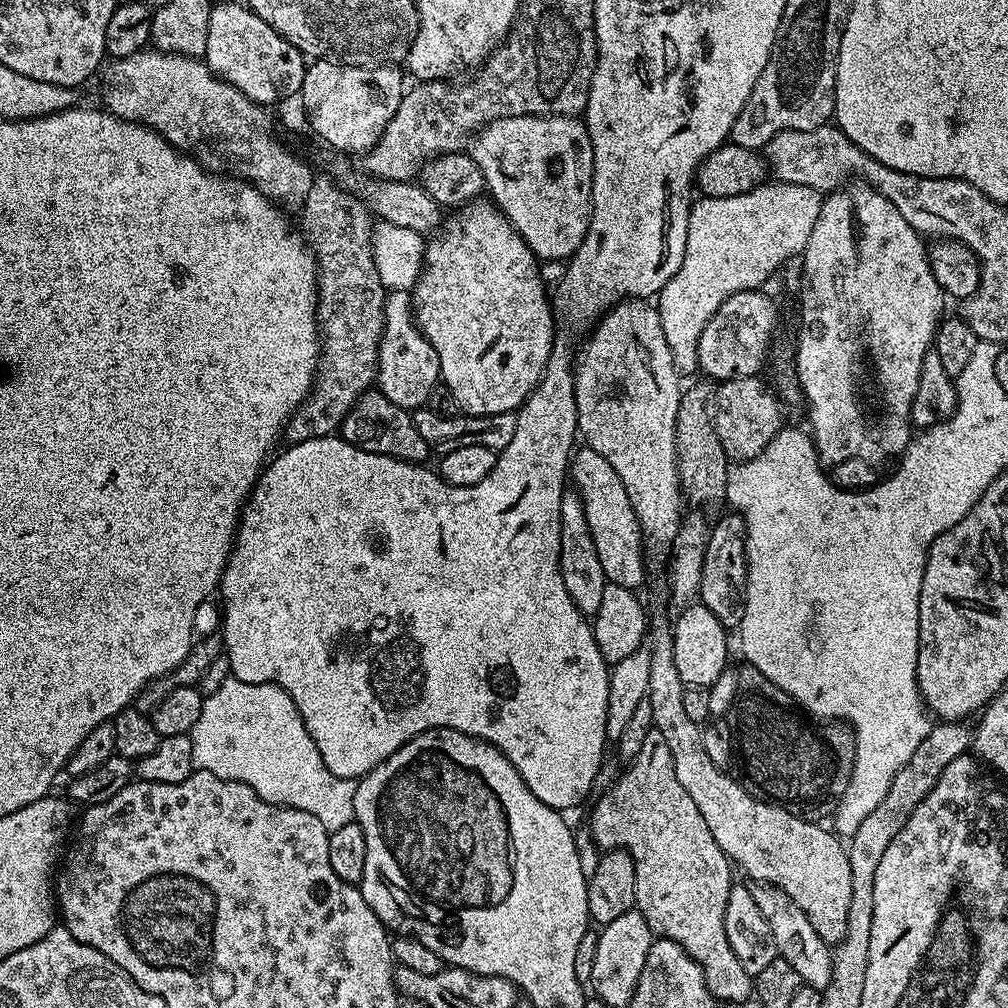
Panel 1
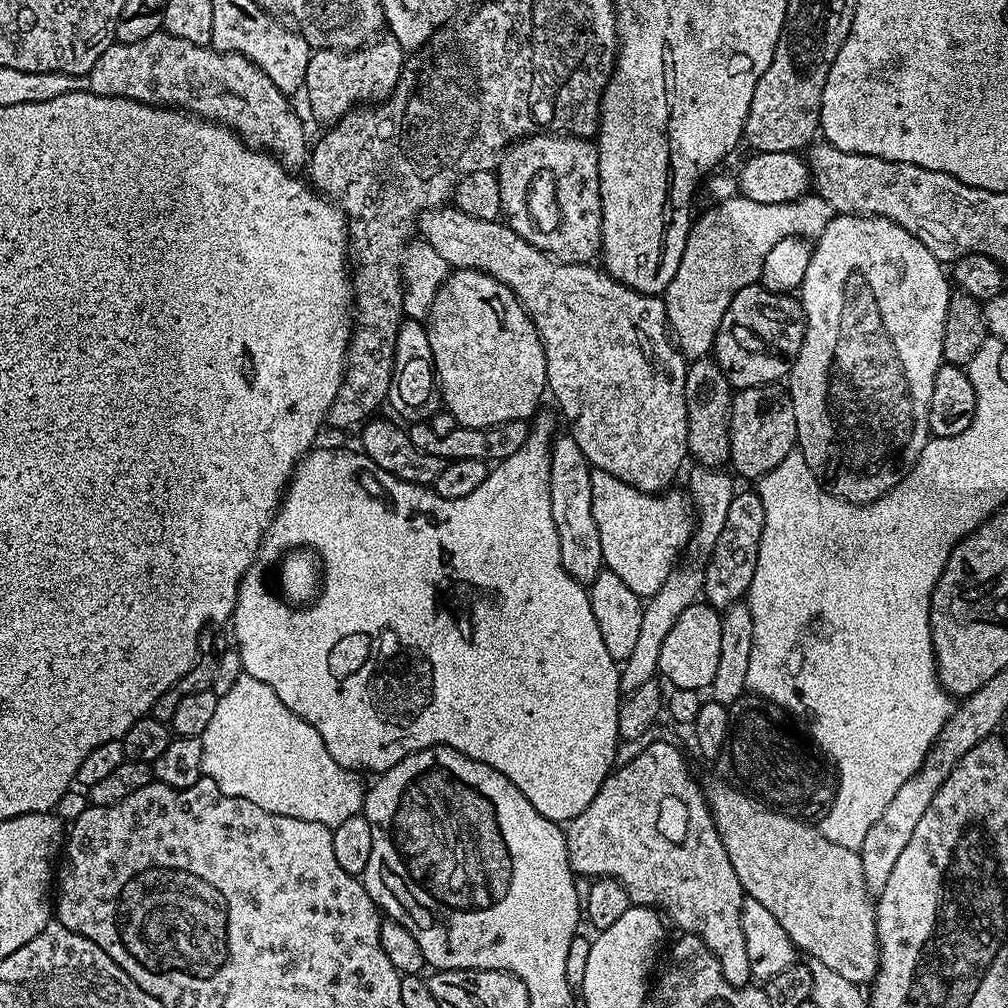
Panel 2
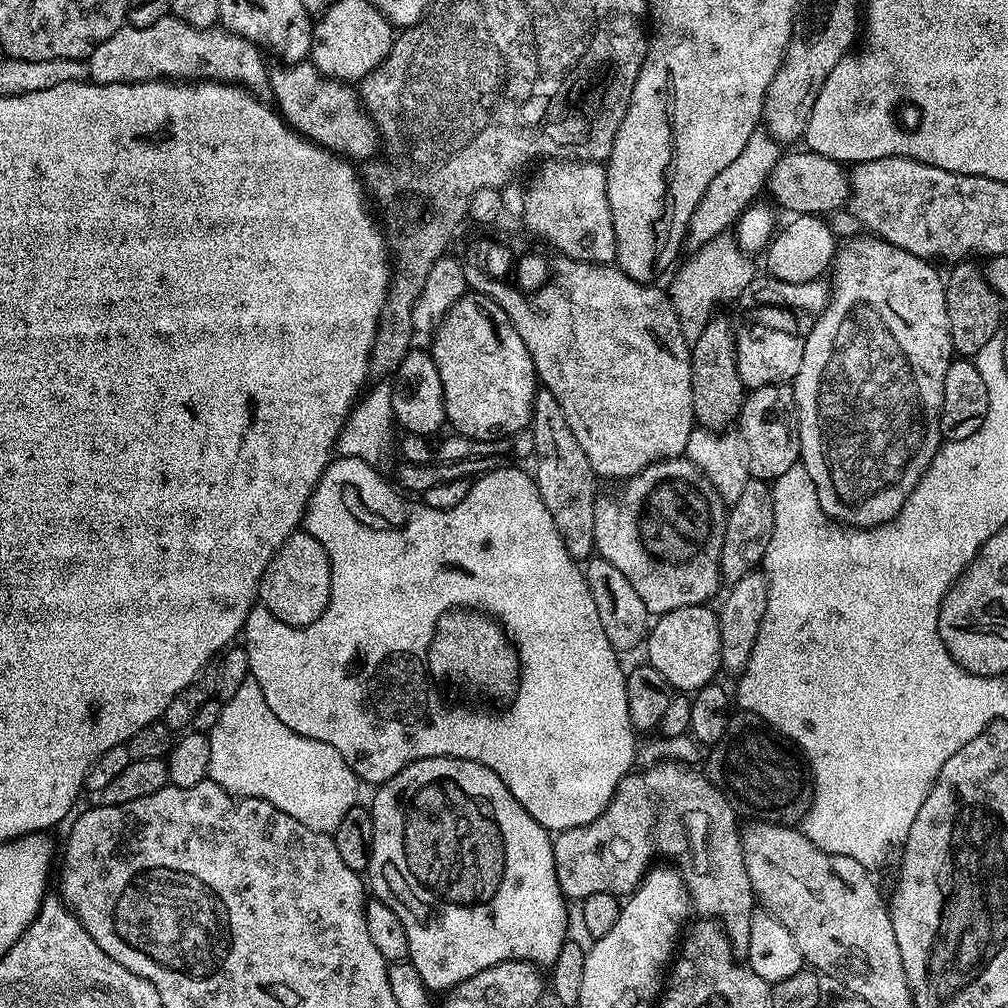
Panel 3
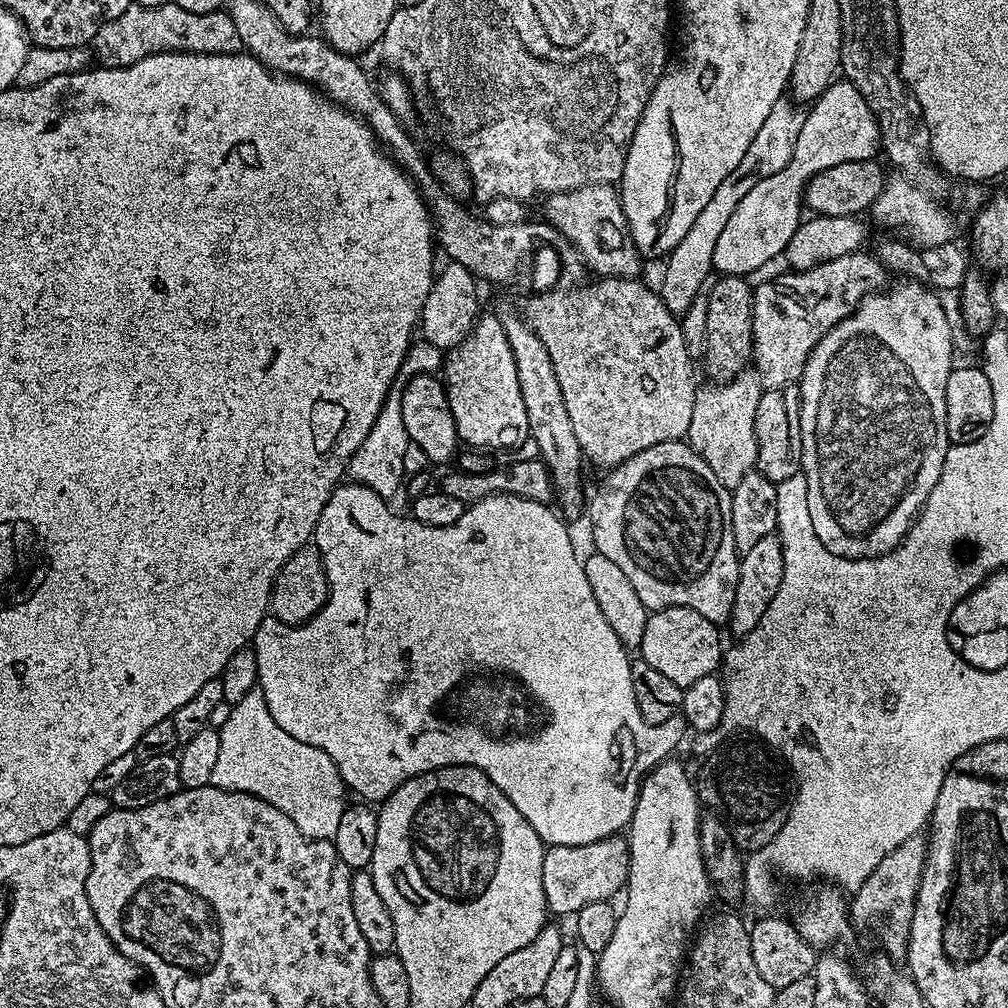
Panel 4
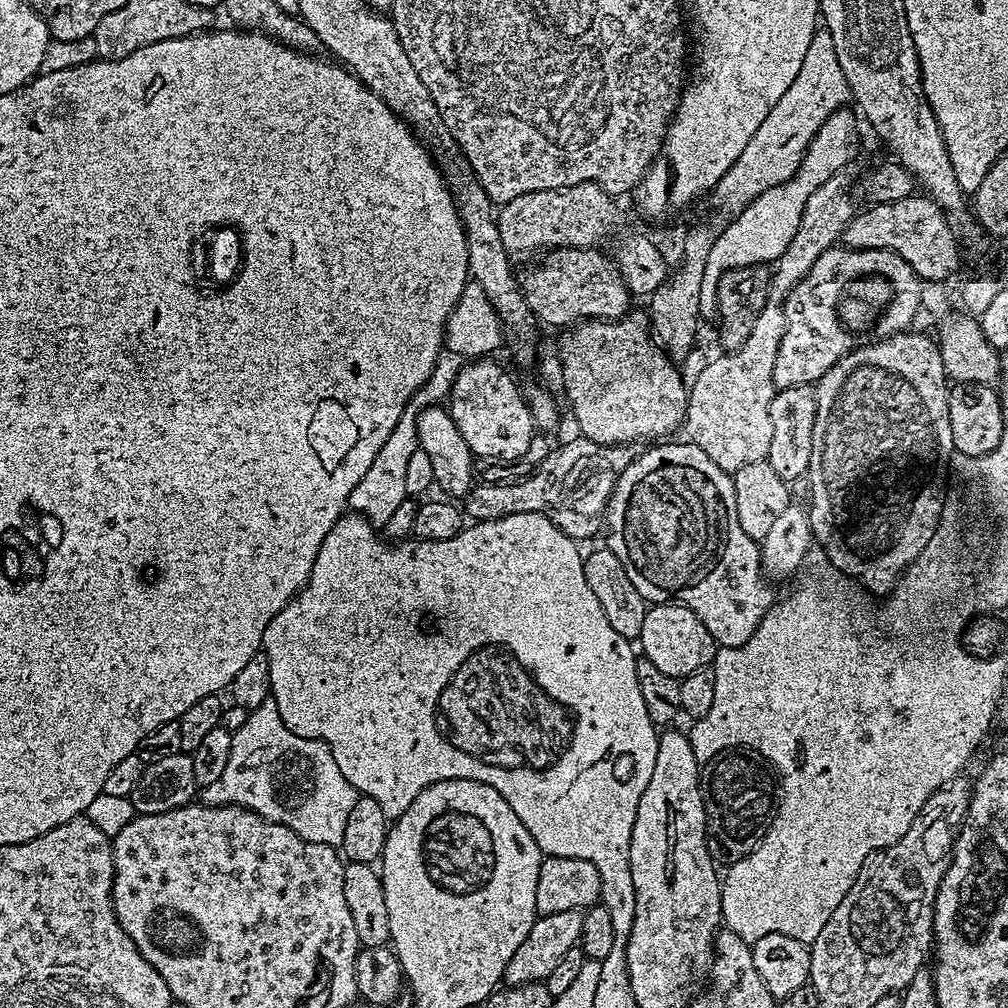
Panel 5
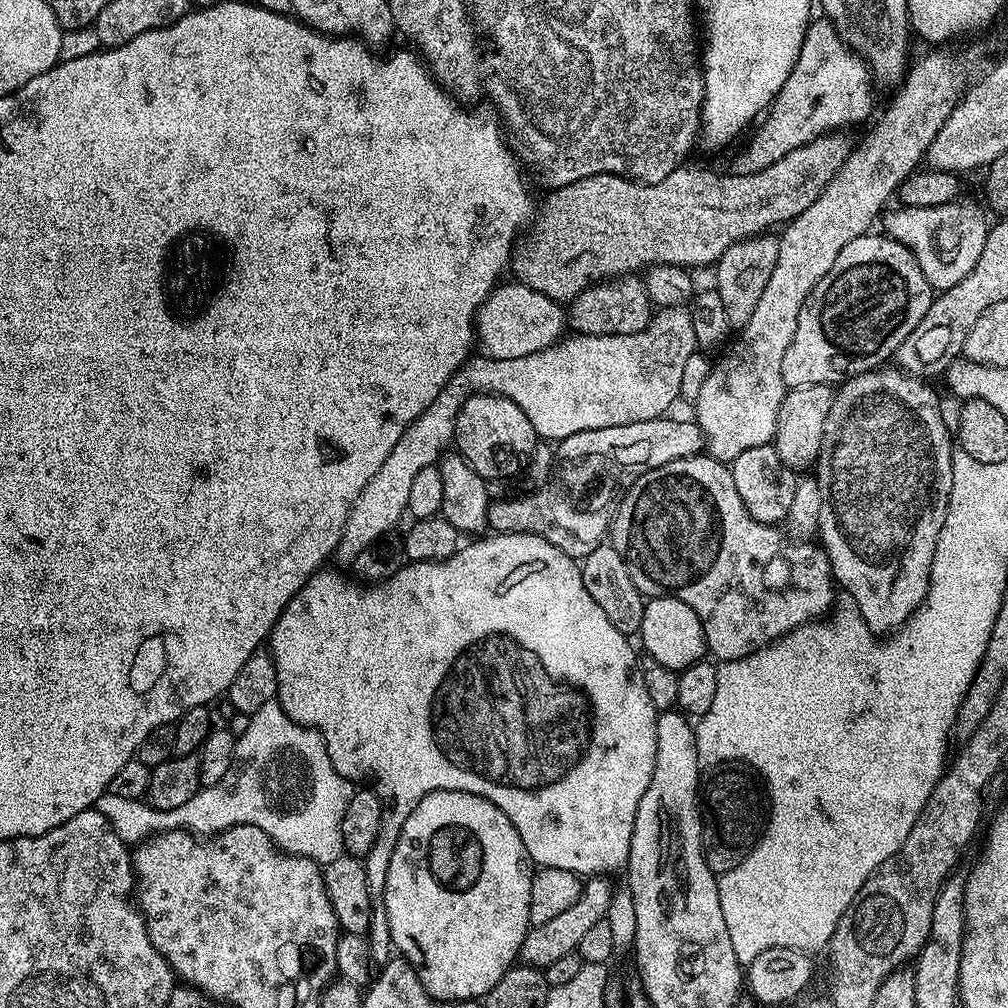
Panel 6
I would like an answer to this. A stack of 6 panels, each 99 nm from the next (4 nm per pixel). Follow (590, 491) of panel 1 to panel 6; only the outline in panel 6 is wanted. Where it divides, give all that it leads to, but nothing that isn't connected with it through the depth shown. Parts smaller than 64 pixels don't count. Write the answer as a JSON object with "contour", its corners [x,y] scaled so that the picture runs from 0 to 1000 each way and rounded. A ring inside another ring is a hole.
{"contour":[[[701,450],[682,452],[673,454],[669,458],[661,458],[661,462],[653,462],[631,475],[619,489],[619,493],[615,495],[615,503],[612,504],[611,510],[607,514],[605,539],[613,546],[613,550],[617,550],[617,554],[621,558],[621,565],[625,565],[625,573],[629,573],[629,581],[633,581],[633,585],[639,588],[640,592],[671,591],[677,597],[681,597],[681,601],[685,601],[685,605],[688,605],[688,609],[692,609],[692,613],[696,617],[701,646],[714,657],[740,653],[744,649],[756,645],[761,639],[767,639],[781,627],[787,627],[789,623],[795,623],[798,619],[820,612],[826,602],[825,594],[828,593],[829,587],[831,588],[830,580],[825,574],[825,563],[816,543],[810,538],[789,535],[779,530],[773,523],[749,516],[744,510],[744,506],[740,506],[736,494],[732,494],[725,463],[717,456],[707,456]]]}

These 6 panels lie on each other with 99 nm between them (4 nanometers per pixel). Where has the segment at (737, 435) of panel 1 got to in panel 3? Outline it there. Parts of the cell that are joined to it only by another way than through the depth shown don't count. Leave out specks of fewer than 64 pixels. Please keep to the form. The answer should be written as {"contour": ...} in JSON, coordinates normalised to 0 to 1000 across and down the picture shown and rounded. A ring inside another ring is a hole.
{"contour":[[[782,381],[747,385],[738,394],[732,428],[742,447],[742,470],[748,476],[770,476],[794,454],[794,427],[790,419],[790,397]]]}

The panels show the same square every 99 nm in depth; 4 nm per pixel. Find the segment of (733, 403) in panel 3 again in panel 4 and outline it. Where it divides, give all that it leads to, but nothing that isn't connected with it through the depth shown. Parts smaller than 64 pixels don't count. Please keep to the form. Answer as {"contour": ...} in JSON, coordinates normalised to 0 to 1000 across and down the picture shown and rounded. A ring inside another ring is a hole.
{"contour":[[[715,273],[700,290],[700,347],[696,364],[706,379],[726,377],[743,364],[746,355],[747,283],[736,274]]]}

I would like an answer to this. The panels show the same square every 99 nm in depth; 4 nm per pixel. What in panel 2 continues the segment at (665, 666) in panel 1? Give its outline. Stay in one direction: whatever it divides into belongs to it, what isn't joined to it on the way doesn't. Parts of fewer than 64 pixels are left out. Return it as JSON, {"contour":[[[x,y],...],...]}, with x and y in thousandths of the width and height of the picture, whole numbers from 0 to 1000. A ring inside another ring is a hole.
{"contour":[[[706,774],[697,783],[698,793],[708,812],[708,819],[720,839],[724,859],[732,867],[732,875],[738,881],[738,888],[756,895],[768,911],[784,927],[786,936],[795,945],[803,944],[805,951],[823,958],[835,970],[854,978],[864,977],[873,959],[873,936],[869,933],[869,902],[866,890],[859,883],[859,871],[855,871],[855,855],[850,842],[831,839],[813,826],[813,820],[806,821],[797,813],[773,805],[735,786],[725,777],[717,778]]]}

